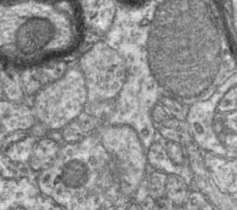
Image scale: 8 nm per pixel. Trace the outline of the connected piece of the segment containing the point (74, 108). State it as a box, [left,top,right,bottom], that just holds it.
[30,62,87,130]

